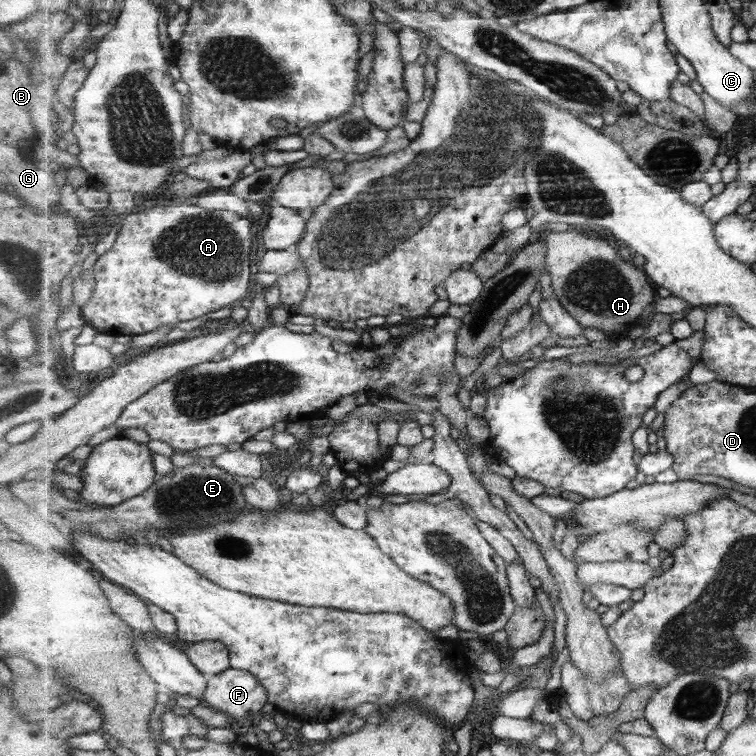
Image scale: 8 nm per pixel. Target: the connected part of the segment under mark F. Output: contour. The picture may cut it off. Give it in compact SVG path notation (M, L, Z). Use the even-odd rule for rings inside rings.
M231 667L209 676L205 705L221 711L231 718L247 718L262 712L269 702L268 690L250 672Z

